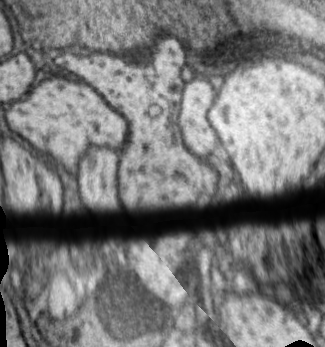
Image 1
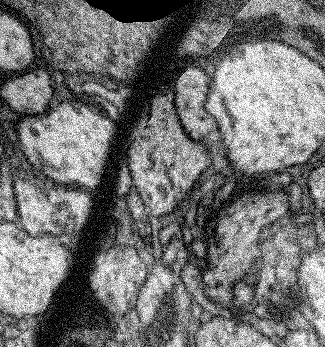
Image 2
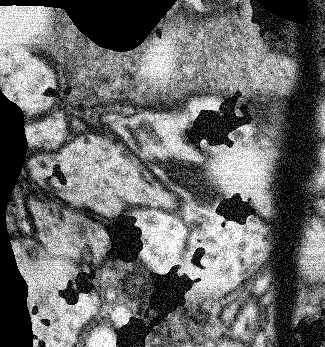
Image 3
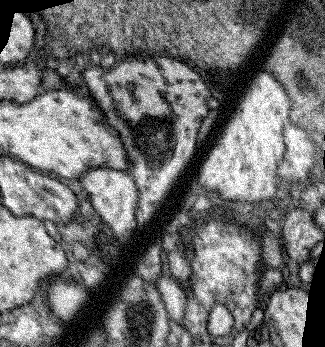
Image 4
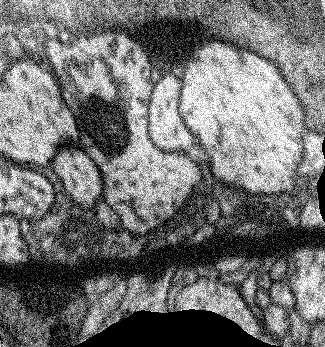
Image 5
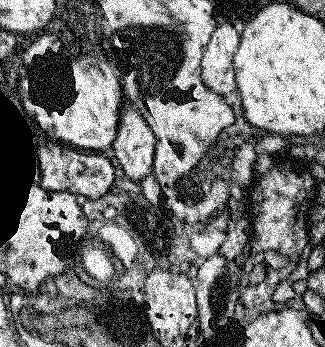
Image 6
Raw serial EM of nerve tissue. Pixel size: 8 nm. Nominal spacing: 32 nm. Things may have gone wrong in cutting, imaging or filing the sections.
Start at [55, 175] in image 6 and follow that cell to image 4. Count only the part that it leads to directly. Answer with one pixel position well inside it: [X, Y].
[25, 190]

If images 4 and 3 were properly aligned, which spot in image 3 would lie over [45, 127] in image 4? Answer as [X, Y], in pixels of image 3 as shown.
[79, 166]

